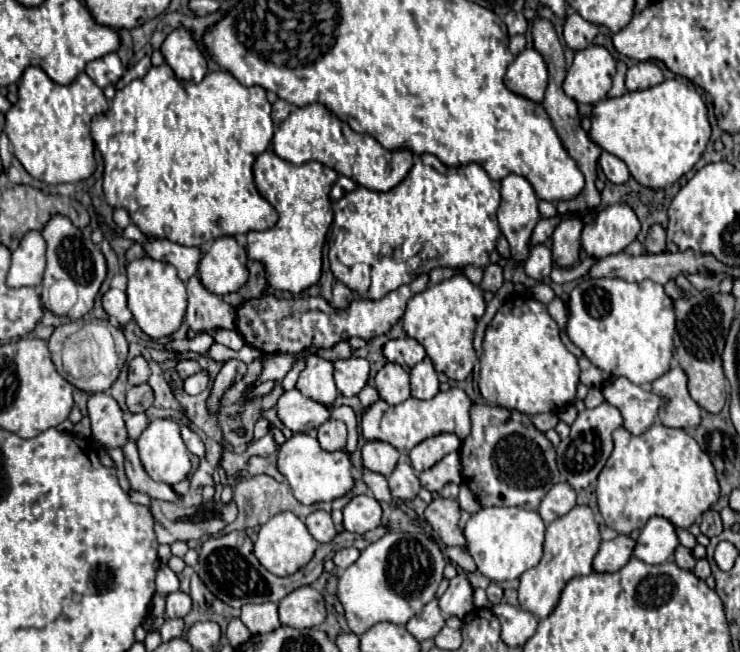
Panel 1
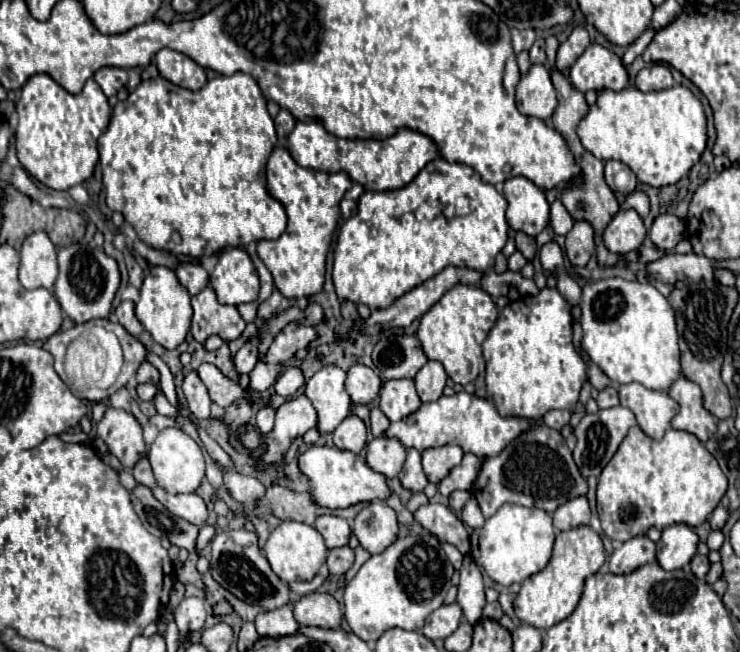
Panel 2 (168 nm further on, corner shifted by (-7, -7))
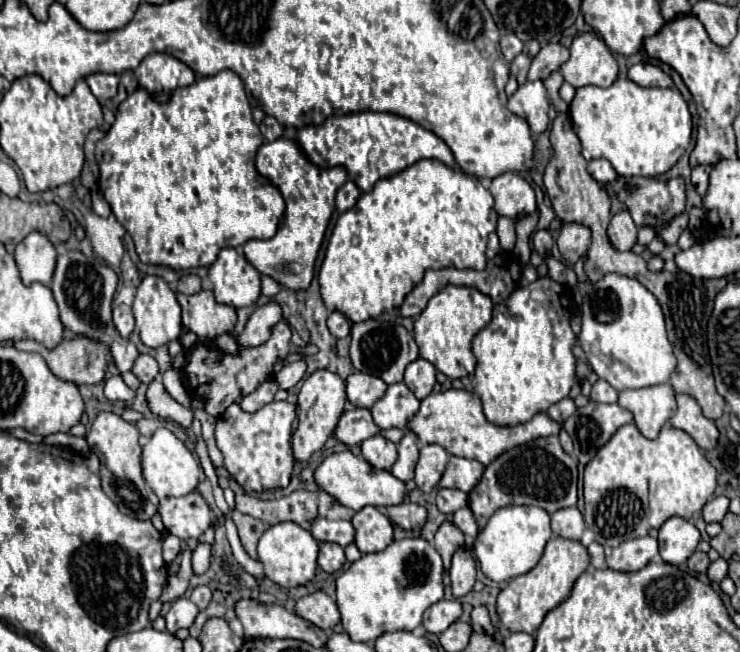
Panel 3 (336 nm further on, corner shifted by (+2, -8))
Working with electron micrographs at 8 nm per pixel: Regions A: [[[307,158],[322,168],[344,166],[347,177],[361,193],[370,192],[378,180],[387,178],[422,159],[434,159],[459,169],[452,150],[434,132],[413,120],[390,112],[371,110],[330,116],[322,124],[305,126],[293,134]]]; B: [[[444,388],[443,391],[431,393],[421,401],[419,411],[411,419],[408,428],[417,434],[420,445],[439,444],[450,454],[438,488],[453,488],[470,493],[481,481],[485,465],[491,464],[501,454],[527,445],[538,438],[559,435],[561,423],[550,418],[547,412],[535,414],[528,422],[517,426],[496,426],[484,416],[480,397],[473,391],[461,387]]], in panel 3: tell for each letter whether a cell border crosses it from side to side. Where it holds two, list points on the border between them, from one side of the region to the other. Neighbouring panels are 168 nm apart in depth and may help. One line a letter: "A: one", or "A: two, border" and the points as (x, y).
A: one
B: two, border (450, 455), (477, 459), (485, 464)

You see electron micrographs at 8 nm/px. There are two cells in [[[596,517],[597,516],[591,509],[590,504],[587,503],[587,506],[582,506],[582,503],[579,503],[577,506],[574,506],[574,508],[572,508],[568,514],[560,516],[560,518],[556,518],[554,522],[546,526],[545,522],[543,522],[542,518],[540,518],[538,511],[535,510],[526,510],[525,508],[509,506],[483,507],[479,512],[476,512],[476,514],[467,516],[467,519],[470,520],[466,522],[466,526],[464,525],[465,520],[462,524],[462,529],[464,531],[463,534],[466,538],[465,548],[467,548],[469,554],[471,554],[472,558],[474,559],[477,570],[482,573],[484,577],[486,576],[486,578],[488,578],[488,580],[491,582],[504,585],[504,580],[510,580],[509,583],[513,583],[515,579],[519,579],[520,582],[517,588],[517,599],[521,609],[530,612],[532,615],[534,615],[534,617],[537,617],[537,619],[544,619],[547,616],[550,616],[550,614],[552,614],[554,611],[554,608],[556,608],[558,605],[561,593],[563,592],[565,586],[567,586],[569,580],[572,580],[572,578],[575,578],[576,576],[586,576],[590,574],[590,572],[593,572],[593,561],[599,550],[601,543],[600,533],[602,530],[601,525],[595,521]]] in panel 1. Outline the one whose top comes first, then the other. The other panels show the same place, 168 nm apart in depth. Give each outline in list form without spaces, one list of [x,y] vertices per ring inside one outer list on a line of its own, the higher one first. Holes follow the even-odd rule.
[[[579,503],[568,514],[556,518],[545,527],[545,542],[540,562],[534,568],[526,570],[519,578],[517,599],[521,609],[530,612],[537,619],[550,616],[569,580],[593,572],[593,561],[599,550],[602,530],[601,525],[595,521],[596,517],[590,504],[582,506],[582,503]]]
[[[509,506],[483,507],[476,514],[467,516],[462,524],[466,546],[477,570],[491,582],[504,585],[504,580],[513,583],[526,570],[534,568],[543,556],[545,522],[535,510]]]

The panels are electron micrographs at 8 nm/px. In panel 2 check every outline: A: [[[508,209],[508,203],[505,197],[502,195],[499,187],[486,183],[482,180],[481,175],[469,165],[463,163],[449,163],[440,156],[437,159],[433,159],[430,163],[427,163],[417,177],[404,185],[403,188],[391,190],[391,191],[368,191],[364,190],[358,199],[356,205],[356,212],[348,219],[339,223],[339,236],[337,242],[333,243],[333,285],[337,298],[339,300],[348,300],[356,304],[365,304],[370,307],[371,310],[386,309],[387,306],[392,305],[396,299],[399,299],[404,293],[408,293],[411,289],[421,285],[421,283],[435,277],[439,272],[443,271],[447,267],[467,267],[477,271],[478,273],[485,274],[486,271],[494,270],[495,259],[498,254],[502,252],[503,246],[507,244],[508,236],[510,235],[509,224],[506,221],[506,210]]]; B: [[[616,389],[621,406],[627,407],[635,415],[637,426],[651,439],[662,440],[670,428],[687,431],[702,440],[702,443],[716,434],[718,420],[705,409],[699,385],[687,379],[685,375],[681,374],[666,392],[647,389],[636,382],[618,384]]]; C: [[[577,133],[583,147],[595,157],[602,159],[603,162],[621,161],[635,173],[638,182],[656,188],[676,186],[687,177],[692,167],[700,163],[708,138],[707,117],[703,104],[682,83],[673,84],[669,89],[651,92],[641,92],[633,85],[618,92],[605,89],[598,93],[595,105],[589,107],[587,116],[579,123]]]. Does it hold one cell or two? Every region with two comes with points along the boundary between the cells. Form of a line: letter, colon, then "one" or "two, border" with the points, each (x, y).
A: one
B: two, border (666, 391), (666, 394), (678, 405), (678, 410), (669, 422), (670, 427)
C: one

